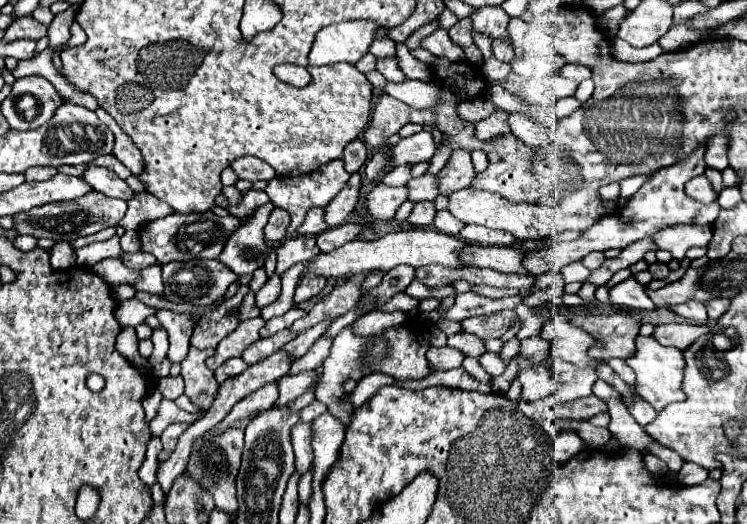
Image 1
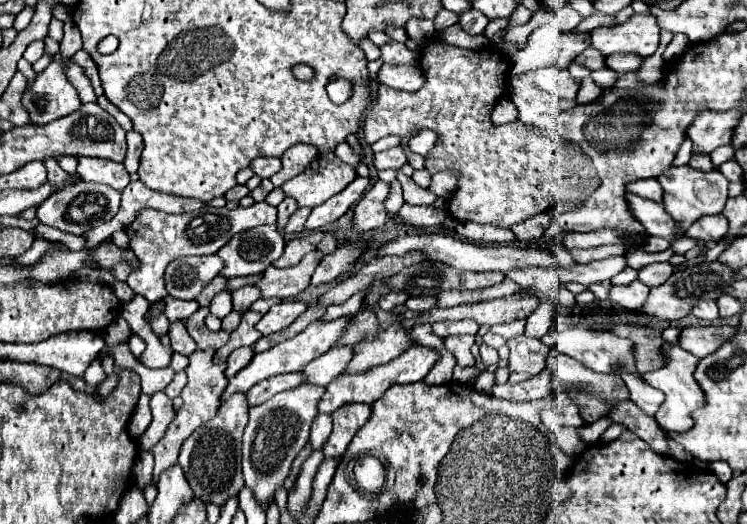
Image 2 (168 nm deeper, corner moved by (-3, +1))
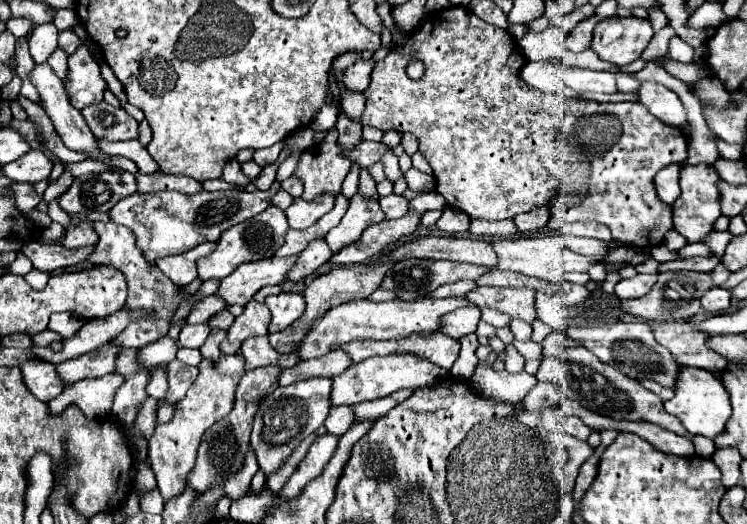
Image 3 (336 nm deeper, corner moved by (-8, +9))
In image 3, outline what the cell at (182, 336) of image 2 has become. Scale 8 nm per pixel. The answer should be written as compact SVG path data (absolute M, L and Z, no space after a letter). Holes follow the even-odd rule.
M185 324L181 334L179 334L179 346L185 346L185 348L201 348L207 334L209 334L209 326L207 324L195 324L195 326L189 326Z

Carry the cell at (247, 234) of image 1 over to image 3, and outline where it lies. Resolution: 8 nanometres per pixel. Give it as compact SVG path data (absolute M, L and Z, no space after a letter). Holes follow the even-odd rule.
M271 206L267 208L267 212L261 212L255 218L249 218L233 228L229 228L227 232L223 232L223 236L217 242L217 250L213 256L205 256L199 260L197 270L199 270L199 278L201 280L209 280L209 278L225 278L229 276L239 264L243 262L257 262L263 258L269 258L275 254L277 248L281 248L285 244L285 234L289 230L287 224L287 216L283 214L283 210Z

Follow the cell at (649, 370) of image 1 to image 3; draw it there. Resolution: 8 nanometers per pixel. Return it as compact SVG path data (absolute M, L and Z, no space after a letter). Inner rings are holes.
M681 366L675 376L675 398L665 402L665 410L679 418L679 422L687 428L687 432L701 434L707 438L715 438L719 432L723 432L725 422L731 416L731 404L727 390L723 388L721 380L715 378L713 372L695 368L695 366Z

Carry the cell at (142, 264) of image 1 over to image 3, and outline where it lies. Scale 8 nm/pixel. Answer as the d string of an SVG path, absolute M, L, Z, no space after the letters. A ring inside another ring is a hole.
M27 242L21 248L21 252L33 262L33 268L41 270L41 272L51 272L55 268L63 268L63 266L73 266L77 262L85 262L91 256L93 250L95 250L95 246L69 250L69 248L61 246L61 244L43 246L39 242Z

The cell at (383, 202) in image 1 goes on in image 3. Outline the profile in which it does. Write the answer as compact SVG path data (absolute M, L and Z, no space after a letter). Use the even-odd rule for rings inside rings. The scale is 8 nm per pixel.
M355 194L349 200L349 210L345 212L343 220L325 236L325 240L329 248L337 252L347 244L353 244L355 240L359 240L359 236L369 224L377 224L383 218L385 216L383 216L383 210L379 208L379 200L367 198L363 194Z

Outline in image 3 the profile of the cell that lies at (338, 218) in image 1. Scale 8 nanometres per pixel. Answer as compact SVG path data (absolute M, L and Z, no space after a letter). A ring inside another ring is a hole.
M323 194L311 202L305 202L303 198L295 198L295 204L291 204L291 208L287 208L285 212L289 228L305 230L307 226L315 224L323 214L327 214L333 208L335 198L337 194Z

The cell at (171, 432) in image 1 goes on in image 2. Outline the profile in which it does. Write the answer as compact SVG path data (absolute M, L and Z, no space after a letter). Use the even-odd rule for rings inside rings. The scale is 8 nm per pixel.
M196 350L196 352L190 356L190 366L186 368L188 384L184 386L184 390L182 390L182 394L180 394L182 400L184 400L184 404L182 404L182 408L178 410L176 418L170 422L170 426L168 426L164 438L150 450L152 456L154 456L154 480L152 480L154 484L158 484L158 476L160 476L164 470L168 470L168 468L172 468L174 464L178 464L178 452L180 452L182 442L184 442L198 426L202 426L202 424L206 424L210 418L214 418L216 412L218 412L218 408L220 408L220 404L222 404L222 402L220 402L220 396L222 396L222 392L224 392L226 386L228 386L228 378L224 376L224 366L214 364L212 358L214 358L214 350Z

